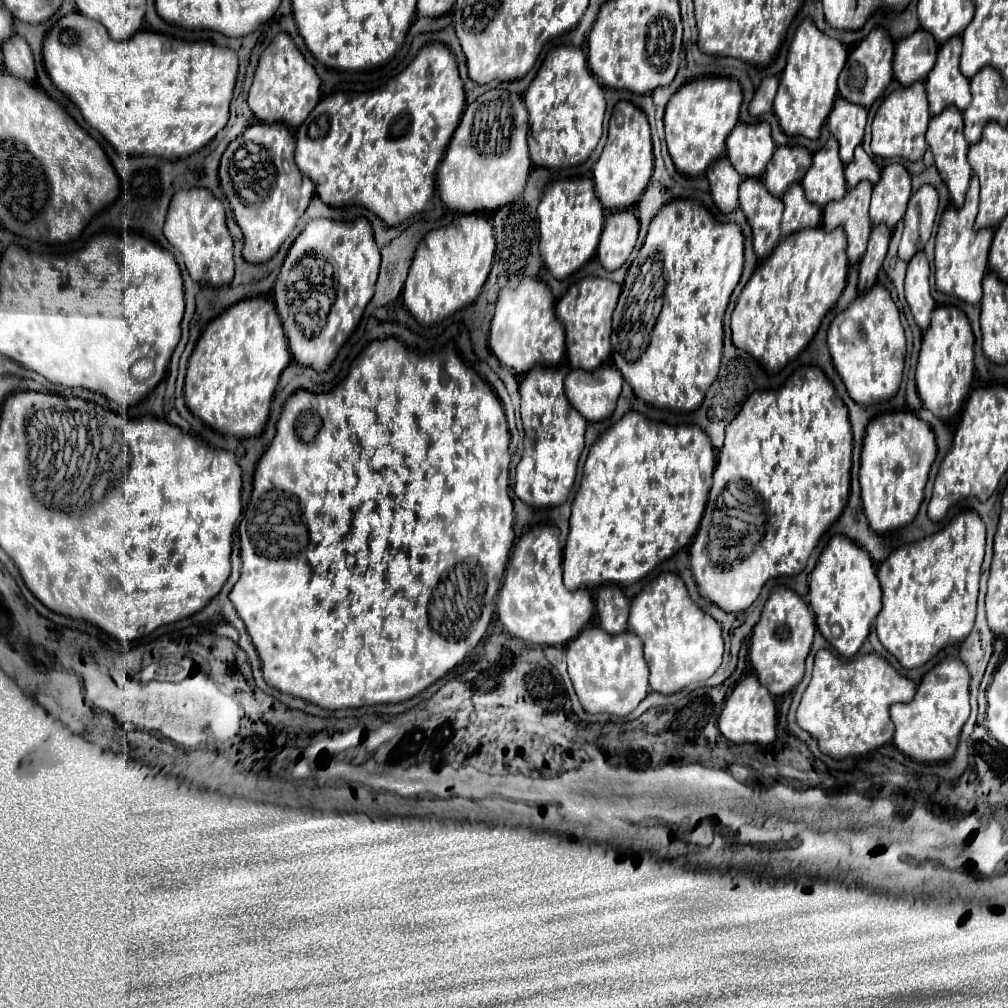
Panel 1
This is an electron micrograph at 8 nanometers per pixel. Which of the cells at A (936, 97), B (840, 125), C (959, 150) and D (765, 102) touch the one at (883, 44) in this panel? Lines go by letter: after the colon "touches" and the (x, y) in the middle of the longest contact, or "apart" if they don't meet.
A: apart
B: touches (852, 102)
C: apart
D: apart

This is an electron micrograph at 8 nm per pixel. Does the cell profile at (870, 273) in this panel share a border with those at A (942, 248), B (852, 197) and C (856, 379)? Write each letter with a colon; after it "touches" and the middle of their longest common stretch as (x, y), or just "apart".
A: apart
B: touches (867, 244)
C: touches (868, 290)

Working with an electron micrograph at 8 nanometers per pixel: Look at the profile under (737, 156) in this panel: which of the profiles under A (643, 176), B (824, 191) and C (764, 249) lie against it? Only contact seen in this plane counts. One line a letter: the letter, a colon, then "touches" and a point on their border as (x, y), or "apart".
A: apart
B: apart
C: touches (752, 178)

